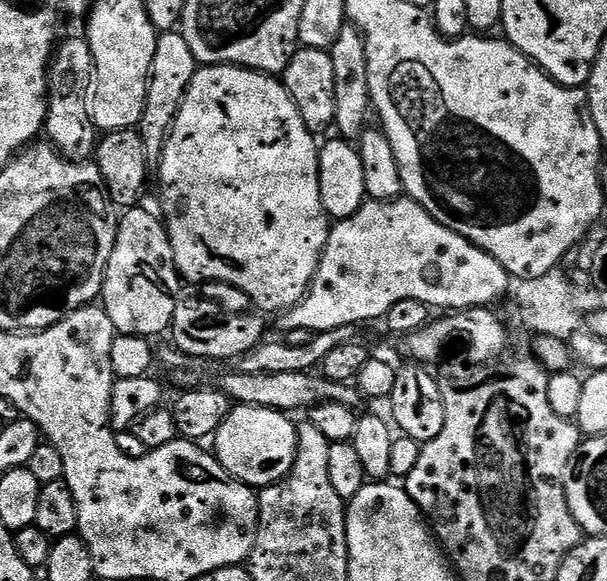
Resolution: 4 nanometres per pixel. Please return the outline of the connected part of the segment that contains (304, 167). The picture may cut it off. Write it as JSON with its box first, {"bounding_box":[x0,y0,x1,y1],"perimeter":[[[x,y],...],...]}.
{"bounding_box":[158,64,330,314],"perimeter":[[[235,64],[197,67],[190,86],[184,91],[184,101],[180,104],[168,139],[164,142],[164,153],[159,158],[158,167],[161,178],[168,180],[168,185],[164,188],[168,201],[164,204],[163,215],[167,217],[166,227],[174,250],[174,262],[185,281],[193,280],[194,283],[200,284],[203,280],[217,280],[220,284],[229,284],[230,287],[245,292],[264,314],[283,314],[308,293],[312,280],[316,277],[330,227],[330,218],[322,206],[320,193],[320,150],[317,137],[308,129],[306,122],[302,122],[302,114],[298,114],[294,98],[290,98],[283,83],[275,75],[254,72],[251,68],[237,68]]]}

